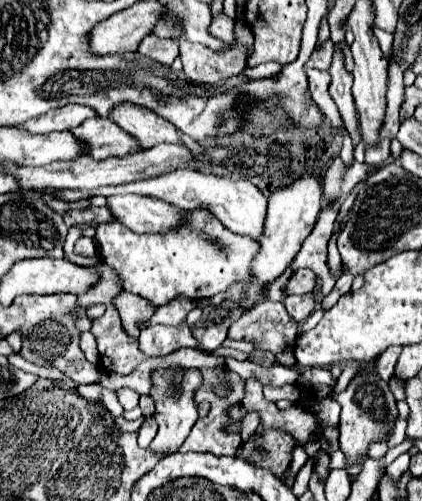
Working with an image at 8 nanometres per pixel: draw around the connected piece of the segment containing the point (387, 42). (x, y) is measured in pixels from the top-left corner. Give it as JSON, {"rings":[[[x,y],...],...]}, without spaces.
{"rings":[[[373,29],[375,31],[375,37],[379,37],[379,45],[381,45],[381,49],[383,49],[383,53],[387,55],[387,57],[391,57],[391,49],[393,49],[393,35],[391,33],[385,33],[385,31],[381,31],[381,29]]]}

